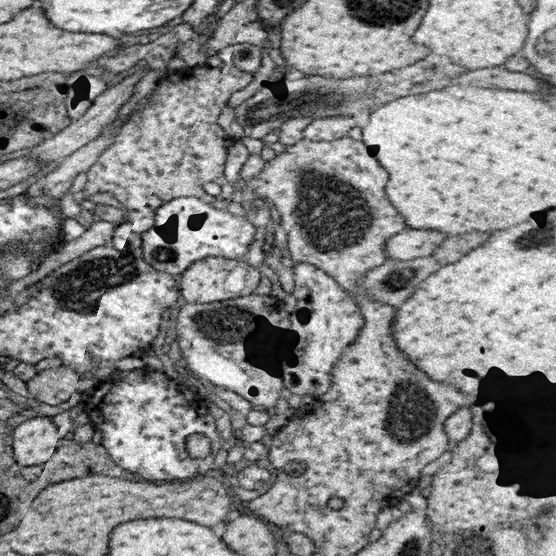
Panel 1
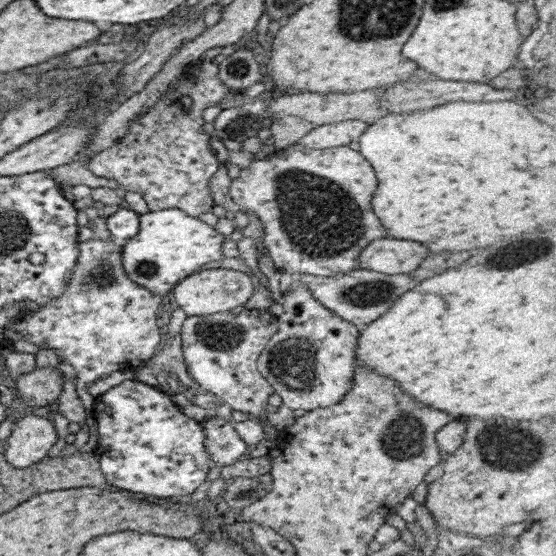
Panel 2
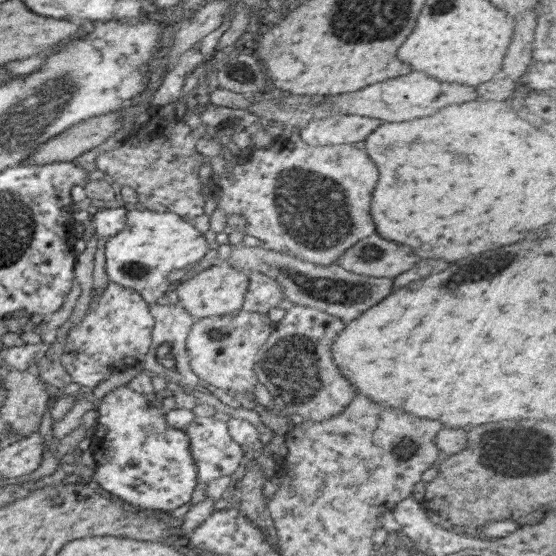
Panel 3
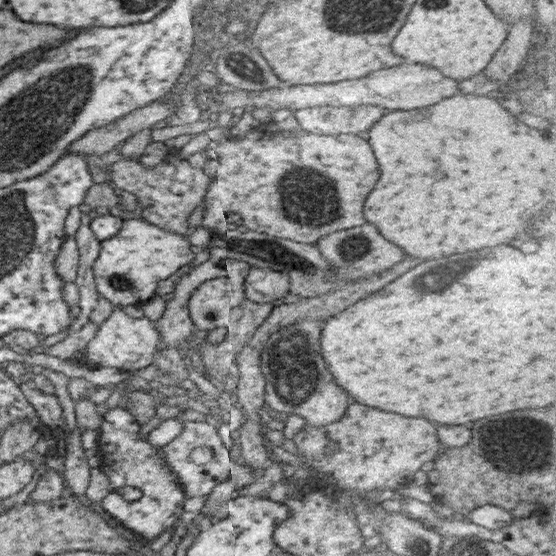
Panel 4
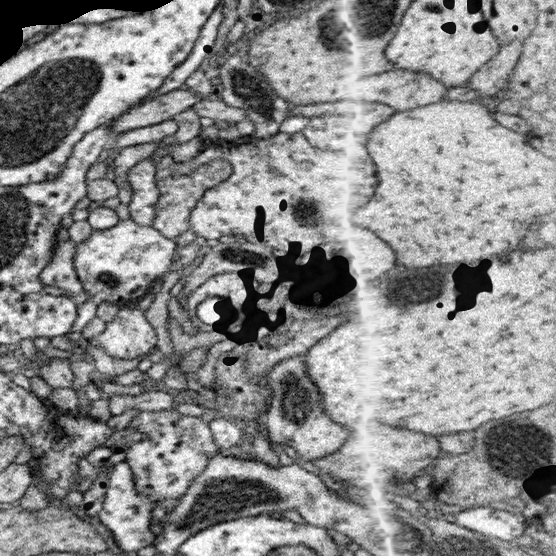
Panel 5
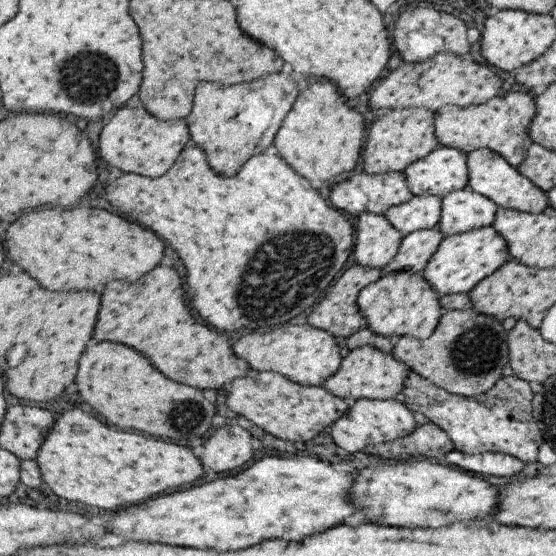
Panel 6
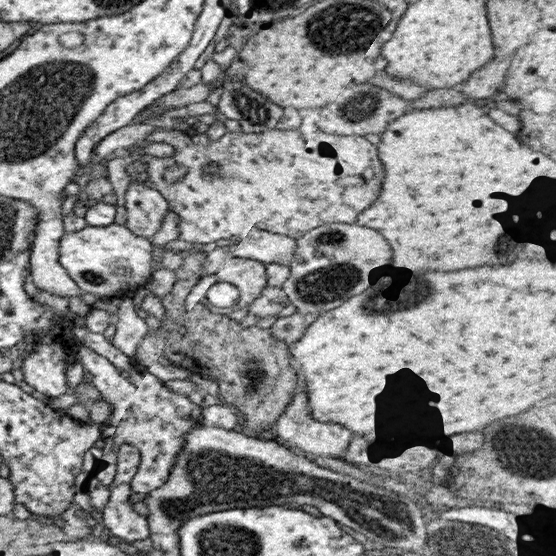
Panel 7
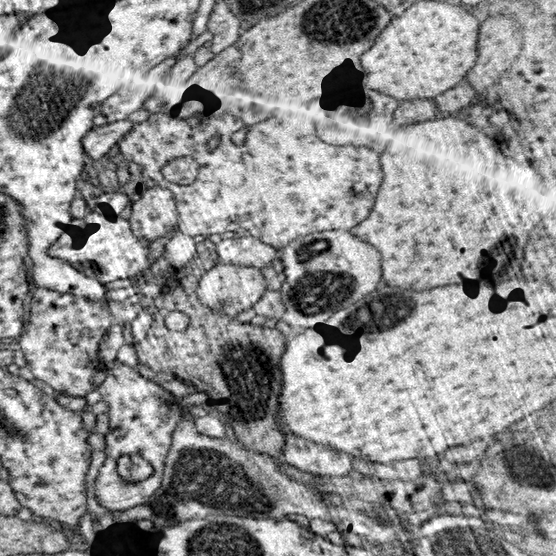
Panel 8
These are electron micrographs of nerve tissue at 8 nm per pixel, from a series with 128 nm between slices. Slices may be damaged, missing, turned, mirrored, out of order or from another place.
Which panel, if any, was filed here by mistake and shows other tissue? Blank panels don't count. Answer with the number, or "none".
6

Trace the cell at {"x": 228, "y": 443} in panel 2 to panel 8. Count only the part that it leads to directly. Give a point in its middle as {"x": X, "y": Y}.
{"x": 142, "y": 414}

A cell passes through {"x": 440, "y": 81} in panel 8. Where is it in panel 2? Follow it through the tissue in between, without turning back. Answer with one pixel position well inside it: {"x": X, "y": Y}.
{"x": 465, "y": 34}

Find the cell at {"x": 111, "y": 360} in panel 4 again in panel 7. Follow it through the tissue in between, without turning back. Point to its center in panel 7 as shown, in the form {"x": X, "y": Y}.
{"x": 130, "y": 332}

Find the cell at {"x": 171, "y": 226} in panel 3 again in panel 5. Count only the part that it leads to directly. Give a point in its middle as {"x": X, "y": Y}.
{"x": 118, "y": 266}

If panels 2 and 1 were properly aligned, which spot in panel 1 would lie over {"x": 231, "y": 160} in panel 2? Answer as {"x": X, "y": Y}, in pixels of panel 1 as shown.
{"x": 235, "y": 149}

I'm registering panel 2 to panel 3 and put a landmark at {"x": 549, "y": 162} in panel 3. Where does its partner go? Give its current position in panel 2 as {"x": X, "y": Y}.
{"x": 549, "y": 162}

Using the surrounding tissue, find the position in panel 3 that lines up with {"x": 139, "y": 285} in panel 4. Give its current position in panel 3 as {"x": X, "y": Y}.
{"x": 138, "y": 275}

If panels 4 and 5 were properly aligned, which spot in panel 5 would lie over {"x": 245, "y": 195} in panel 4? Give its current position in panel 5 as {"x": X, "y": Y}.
{"x": 246, "y": 212}

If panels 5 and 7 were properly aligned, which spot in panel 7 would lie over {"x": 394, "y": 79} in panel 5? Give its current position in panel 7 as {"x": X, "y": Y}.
{"x": 399, "y": 78}

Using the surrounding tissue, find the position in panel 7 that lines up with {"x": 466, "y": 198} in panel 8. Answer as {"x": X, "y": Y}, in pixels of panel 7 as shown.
{"x": 466, "y": 189}

